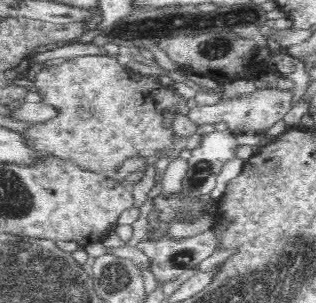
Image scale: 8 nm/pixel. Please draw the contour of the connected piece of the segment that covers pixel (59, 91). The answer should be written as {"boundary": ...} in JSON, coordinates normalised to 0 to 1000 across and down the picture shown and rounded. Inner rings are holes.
{"boundary":[[[339,165],[212,195],[206,215],[133,224],[111,251],[104,290],[127,304],[130,330],[180,353],[187,380],[146,403],[101,406],[79,442],[130,498],[149,492],[174,521],[228,535],[263,561],[351,587],[358,558],[386,548],[402,518],[462,525],[497,512],[494,525],[522,515],[538,535],[570,518],[573,495],[623,479],[620,455],[554,452],[544,416],[516,416],[519,370],[551,356],[547,380],[560,370],[585,380],[604,337],[563,310],[551,281],[509,284],[494,257],[364,221],[364,188]]]}

